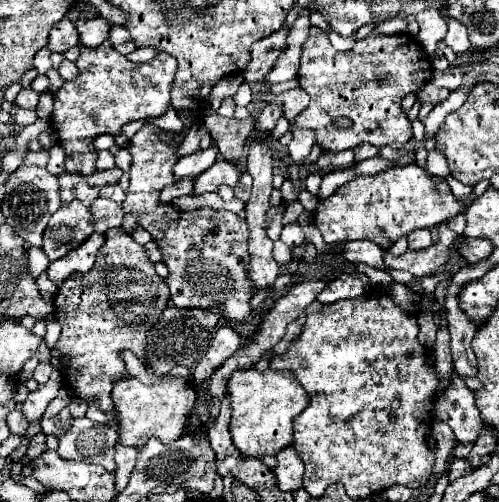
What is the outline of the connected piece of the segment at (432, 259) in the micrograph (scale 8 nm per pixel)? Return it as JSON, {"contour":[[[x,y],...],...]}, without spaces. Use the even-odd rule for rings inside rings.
{"contour":[[[446,222],[438,224],[438,234],[440,242],[424,250],[406,250],[402,256],[384,252],[384,266],[392,270],[408,270],[418,278],[436,274],[438,268],[444,266],[444,262],[450,258],[450,254],[456,254],[456,234],[448,228]]]}

